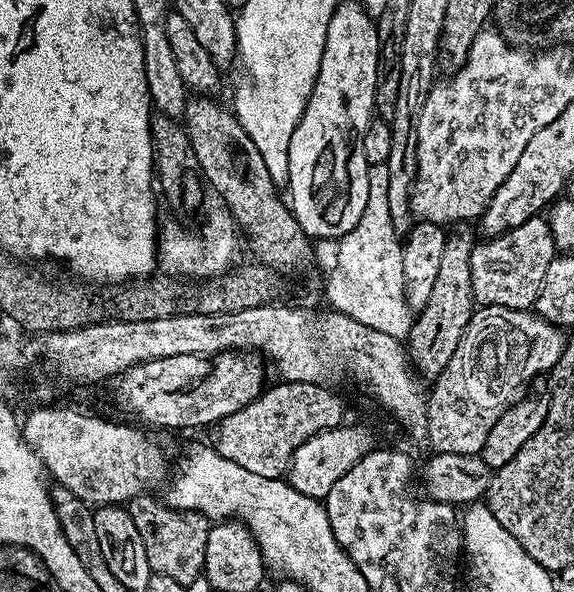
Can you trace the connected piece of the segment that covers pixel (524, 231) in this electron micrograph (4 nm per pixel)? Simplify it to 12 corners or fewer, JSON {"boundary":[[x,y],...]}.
{"boundary":[[530,219],[476,242],[476,304],[534,308],[556,254]]}

